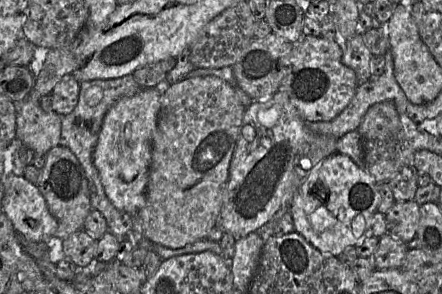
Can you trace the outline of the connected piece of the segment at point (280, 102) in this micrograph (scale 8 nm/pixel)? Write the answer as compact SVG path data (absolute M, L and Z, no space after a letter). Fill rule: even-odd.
M277 91L263 100L252 101L243 114L229 163L229 177L223 191L217 226L236 239L258 232L279 210L285 194L291 188L295 158L303 154L314 165L336 152L363 165L359 132L347 132L339 138L311 132L284 91Z

